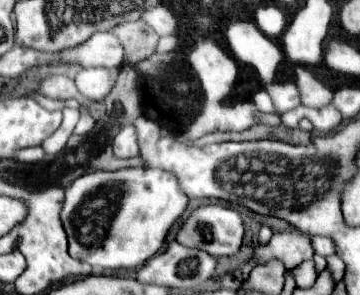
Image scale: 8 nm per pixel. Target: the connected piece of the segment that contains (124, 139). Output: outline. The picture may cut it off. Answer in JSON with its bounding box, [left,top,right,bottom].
[111,125,139,157]

